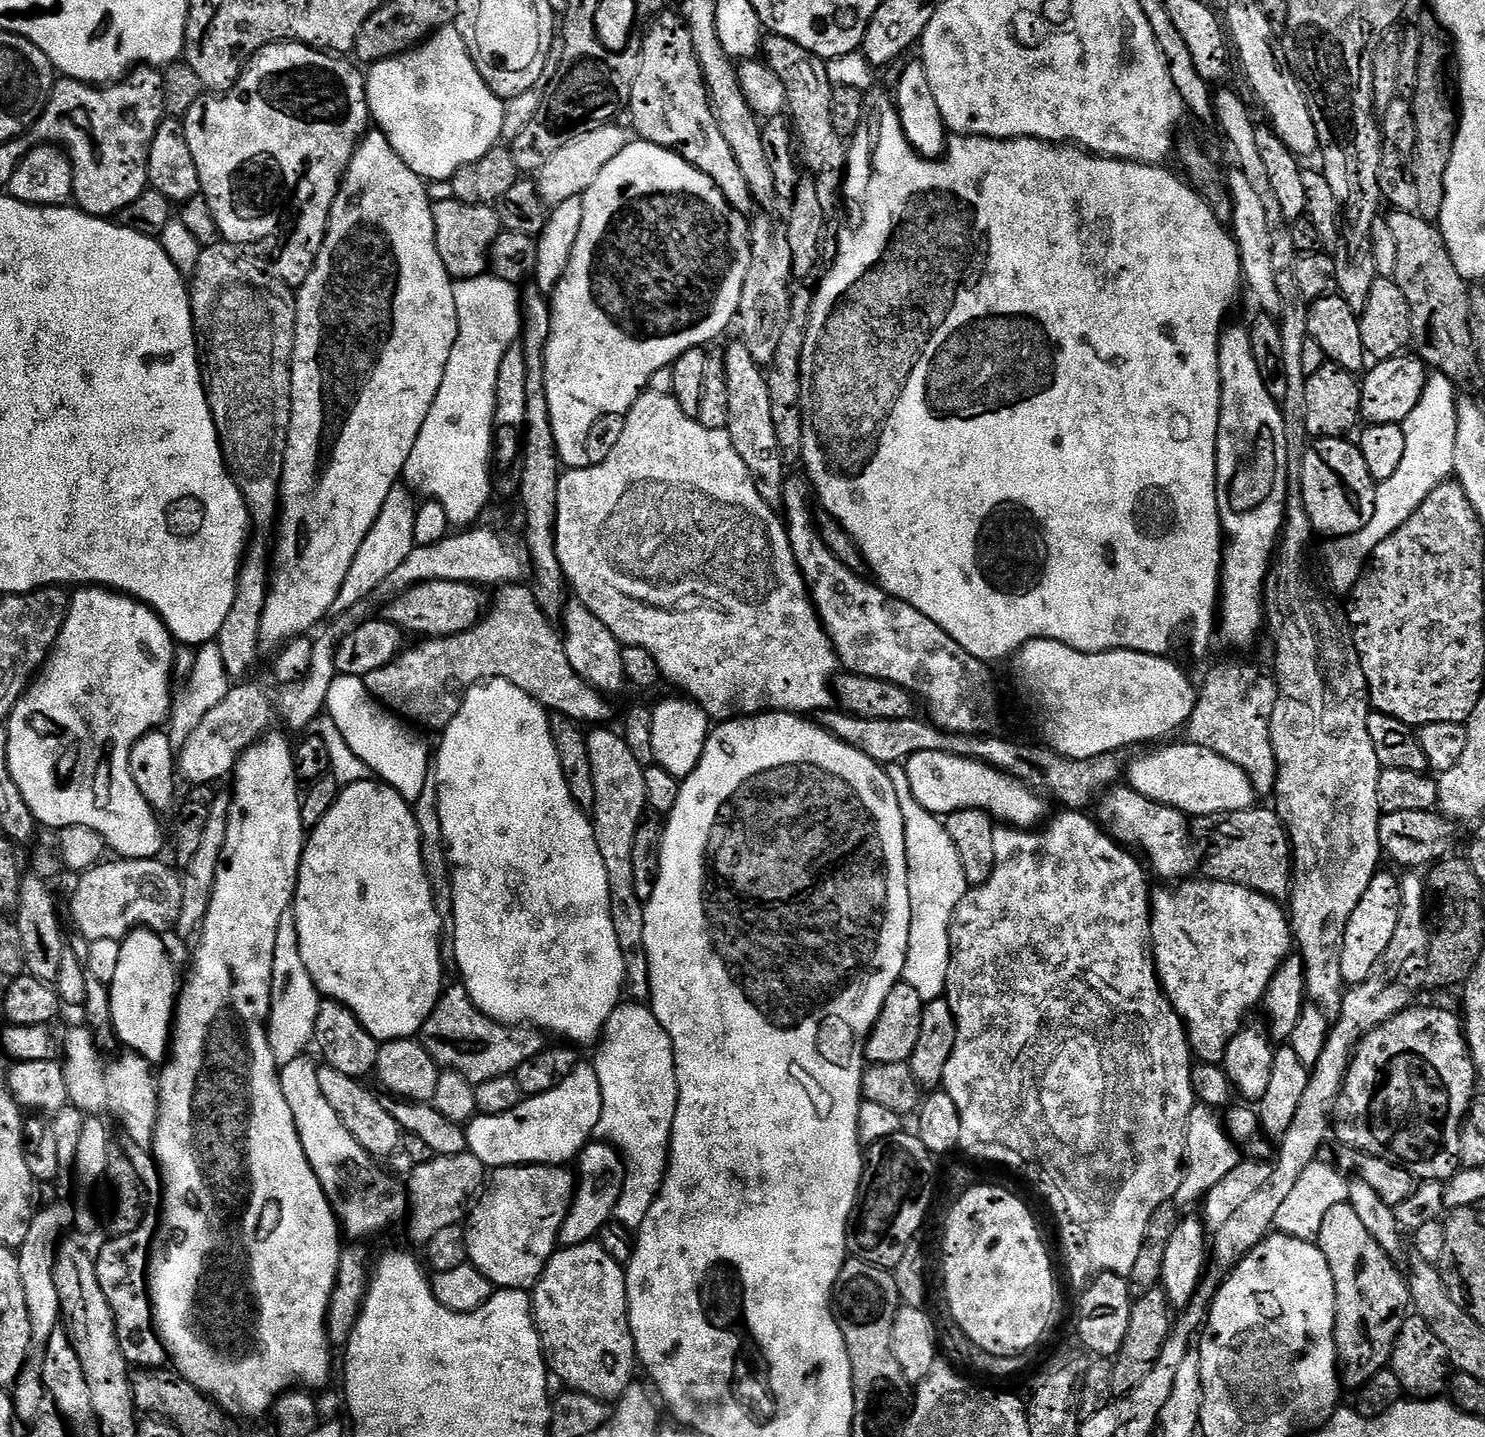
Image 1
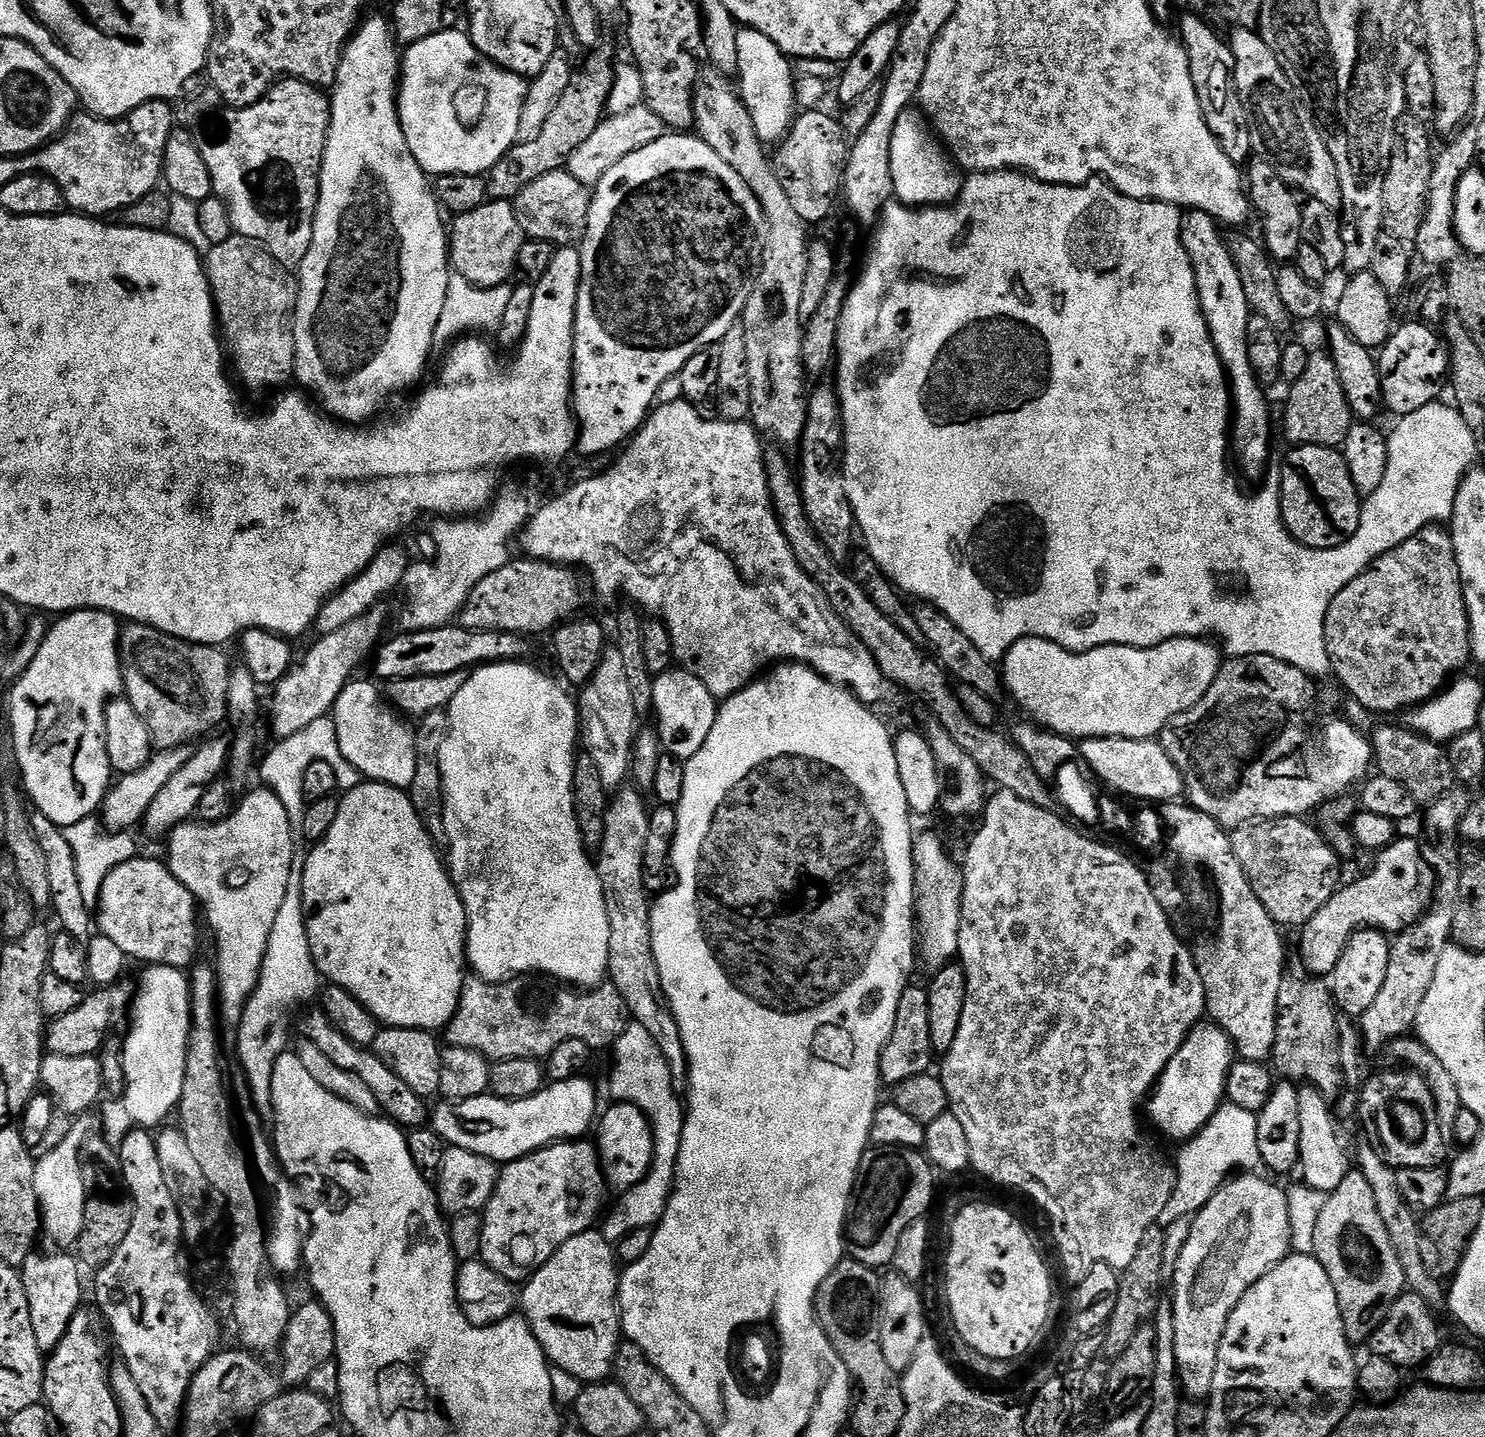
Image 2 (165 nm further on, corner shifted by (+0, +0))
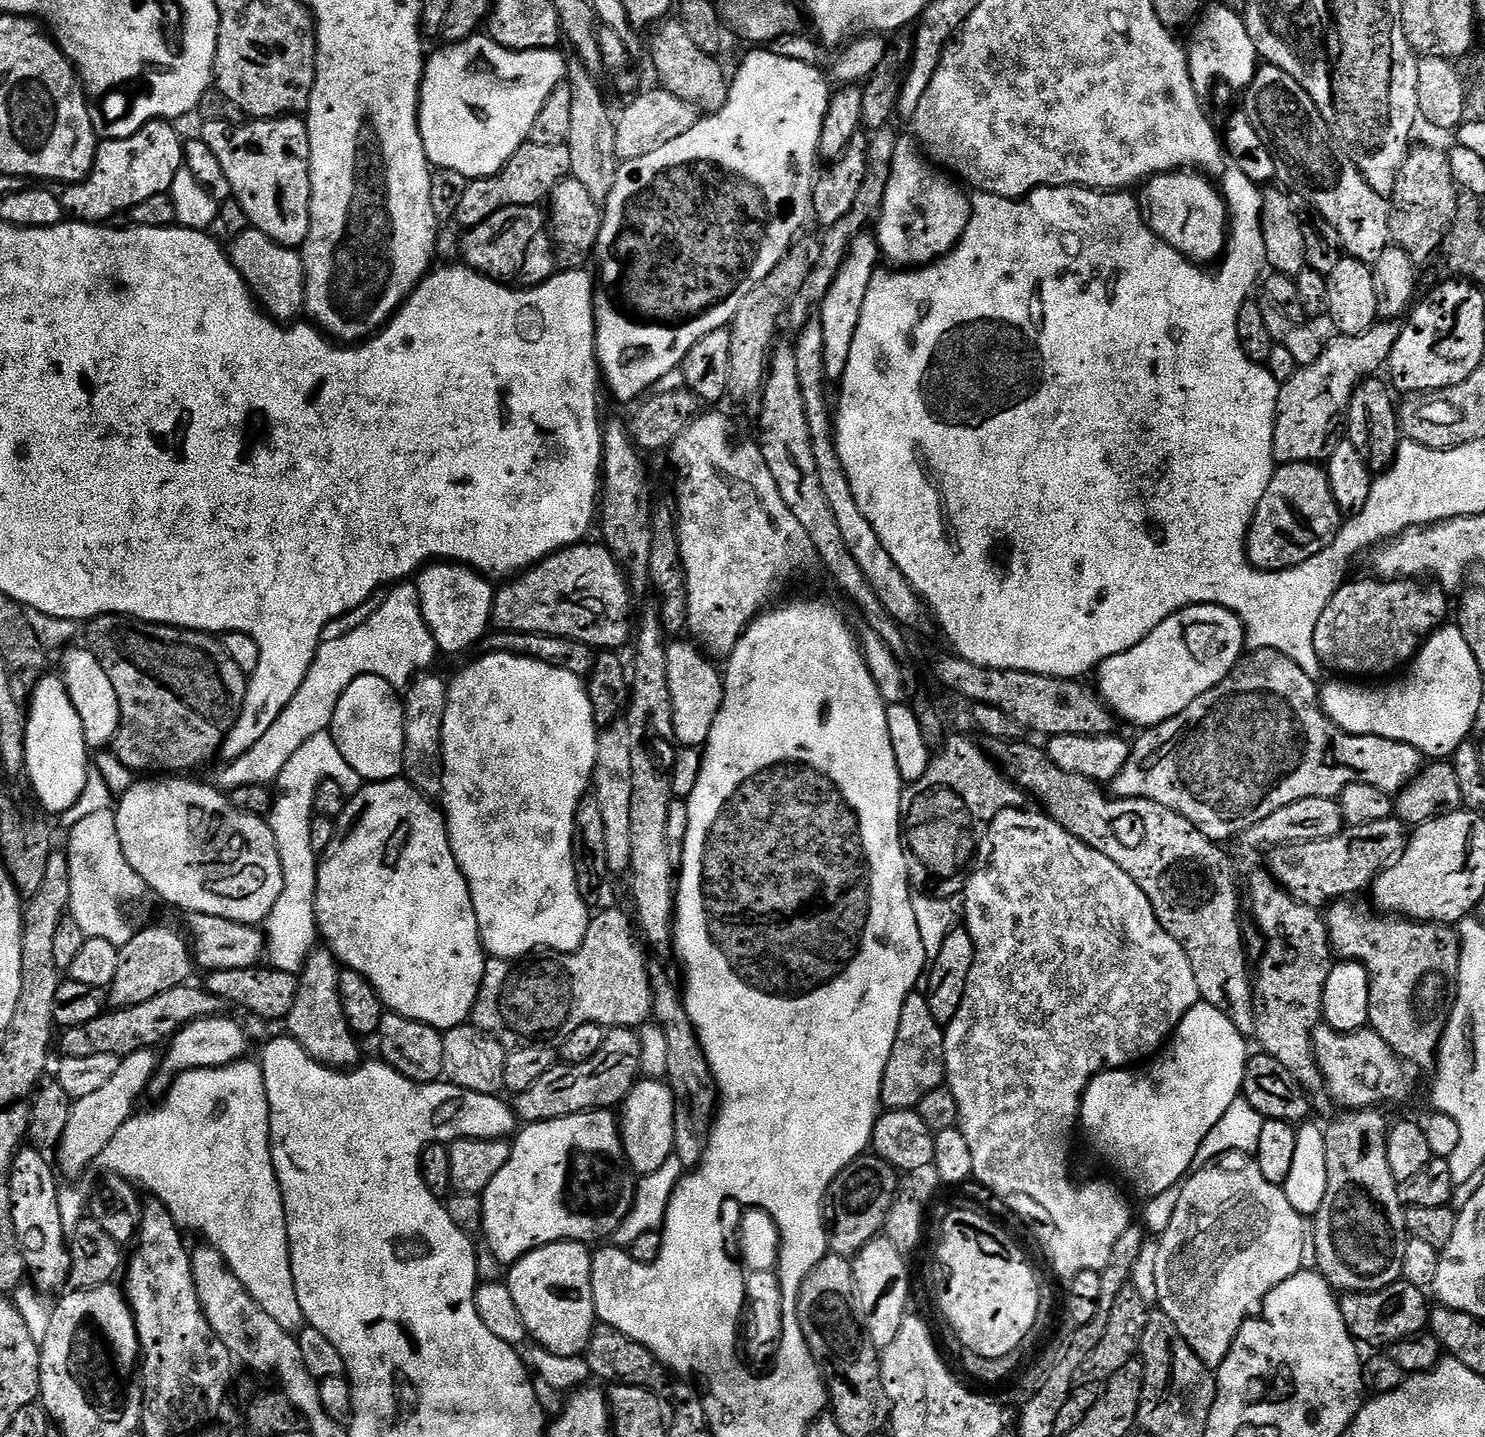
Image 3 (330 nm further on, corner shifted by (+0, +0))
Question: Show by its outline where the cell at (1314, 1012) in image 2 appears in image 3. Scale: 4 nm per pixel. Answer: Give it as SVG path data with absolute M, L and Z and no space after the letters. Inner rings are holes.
M1261 870L1256 872L1248 880L1248 900L1246 896L1246 904L1252 907L1252 916L1256 919L1255 927L1258 929L1261 936L1264 938L1264 954L1259 957L1257 966L1254 968L1254 995L1252 997L1252 1004L1256 1008L1256 1035L1254 1037L1255 1043L1260 1043L1259 1051L1265 1056L1270 1058L1278 1058L1278 1062L1282 1062L1282 1066L1286 1066L1286 1070L1290 1070L1290 1074L1294 1074L1296 1081L1302 1085L1305 1092L1309 1097L1315 1098L1314 1108L1320 1112L1333 1111L1334 1105L1327 1095L1321 1094L1324 1092L1324 1076L1320 1073L1320 1067L1316 1061L1316 1051L1314 1050L1314 1042L1312 1041L1312 1035L1314 1030L1320 1025L1324 1019L1324 1007L1322 1006L1322 998L1324 997L1324 991L1326 990L1326 978L1330 974L1334 963L1334 953L1332 950L1332 942L1328 939L1328 926L1325 917L1321 915L1315 908L1311 908L1309 904L1303 904L1294 899L1288 892L1288 889L1283 888L1275 878L1272 877L1271 872L1267 870Z

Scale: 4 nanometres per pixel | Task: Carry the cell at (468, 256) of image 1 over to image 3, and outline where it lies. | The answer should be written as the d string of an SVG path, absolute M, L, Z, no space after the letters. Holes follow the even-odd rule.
M514 206L506 210L498 210L486 222L467 229L462 236L462 260L473 272L487 276L497 282L512 282L522 270L522 261L526 258L526 250L535 236L541 235L546 228L546 212L543 207Z

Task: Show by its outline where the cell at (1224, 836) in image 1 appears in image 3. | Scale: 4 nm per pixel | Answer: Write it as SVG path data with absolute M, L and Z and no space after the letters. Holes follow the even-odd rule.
M1397 818L1366 822L1366 826L1345 827L1334 838L1273 848L1267 853L1266 868L1295 900L1320 910L1333 902L1355 897L1352 895L1363 888L1365 891L1389 864L1403 854L1409 835L1409 829Z

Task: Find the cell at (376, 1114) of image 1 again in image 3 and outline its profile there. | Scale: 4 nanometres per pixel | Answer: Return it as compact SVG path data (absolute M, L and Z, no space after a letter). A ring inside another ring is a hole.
M320 946L313 951L303 972L299 973L300 989L286 1021L286 1032L310 1054L310 1058L314 1058L314 1062L333 1070L348 1070L361 1063L361 1041L342 1014L342 1002L338 998L340 973L338 961L327 947Z

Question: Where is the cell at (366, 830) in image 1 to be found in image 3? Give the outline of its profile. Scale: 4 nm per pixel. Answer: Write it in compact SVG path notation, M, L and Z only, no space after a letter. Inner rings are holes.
M403 778L365 783L364 787L349 799L346 810L336 821L334 842L330 842L330 846L318 860L320 869L316 887L316 927L323 943L337 961L344 968L352 968L358 974L362 974L370 982L370 986L376 988L387 1011L396 1012L399 1016L405 1016L414 1022L422 1022L431 1028L447 1030L456 1028L471 1017L472 1007L478 998L478 990L484 977L486 953L484 943L480 940L478 918L474 914L474 902L470 898L468 883L452 853L448 821L443 811L432 804L435 803L429 797L421 794L414 785Z

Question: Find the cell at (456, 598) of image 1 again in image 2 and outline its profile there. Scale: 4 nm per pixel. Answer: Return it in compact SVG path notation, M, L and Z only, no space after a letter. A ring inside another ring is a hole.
M531 558L509 559L502 570L494 570L490 578L482 578L466 598L458 623L470 630L518 632L535 637L535 632L551 633L553 629L571 620L584 604L584 588L571 567L551 564L549 560Z

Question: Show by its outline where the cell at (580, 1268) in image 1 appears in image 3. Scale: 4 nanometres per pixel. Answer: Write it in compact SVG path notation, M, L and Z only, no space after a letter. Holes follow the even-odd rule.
M559 1240L557 1244L535 1248L507 1269L506 1283L518 1306L518 1314L522 1314L522 1322L526 1322L529 1337L533 1341L536 1339L539 1347L554 1355L583 1357L588 1351L592 1332L598 1327L592 1289L592 1257L589 1245L581 1244L578 1240Z

